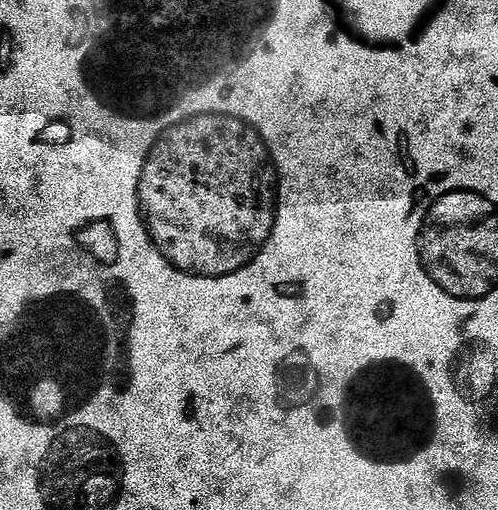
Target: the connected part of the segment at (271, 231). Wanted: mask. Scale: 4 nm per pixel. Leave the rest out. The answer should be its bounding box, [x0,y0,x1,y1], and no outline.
[138,109,286,281]

